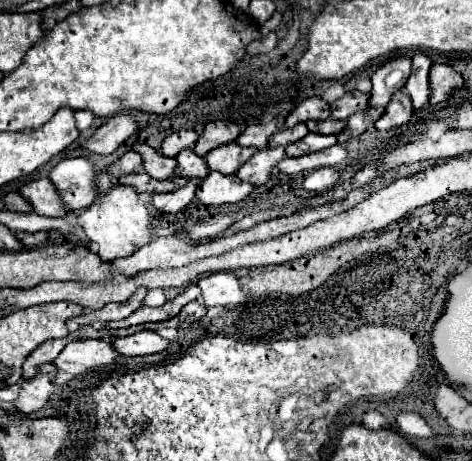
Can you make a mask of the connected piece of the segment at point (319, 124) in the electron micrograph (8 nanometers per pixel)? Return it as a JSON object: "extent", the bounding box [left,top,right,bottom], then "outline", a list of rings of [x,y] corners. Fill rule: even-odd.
{"extent":[306,119,346,135],"outline":[[[326,119],[326,121],[308,121],[306,123],[310,131],[314,133],[324,133],[324,135],[338,135],[344,127],[346,127],[346,121],[334,121],[334,119]]]}

